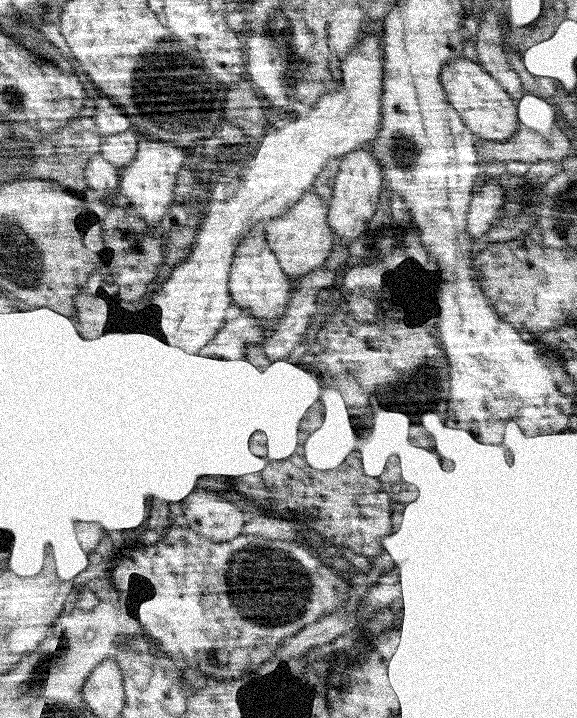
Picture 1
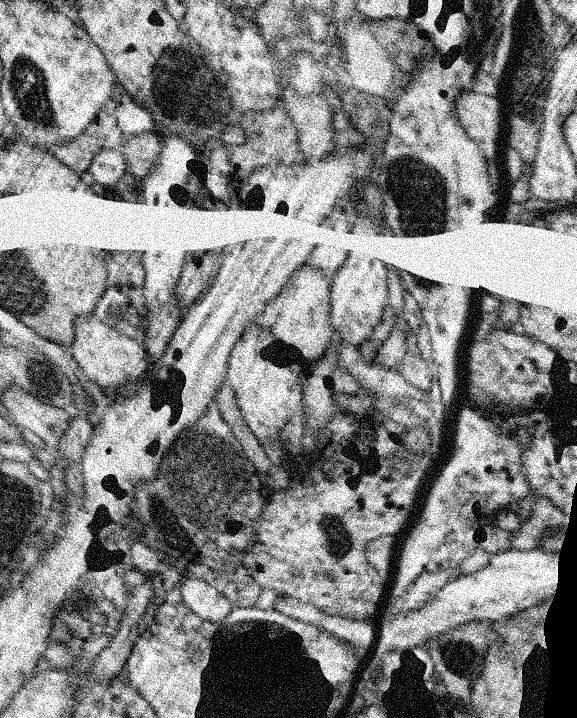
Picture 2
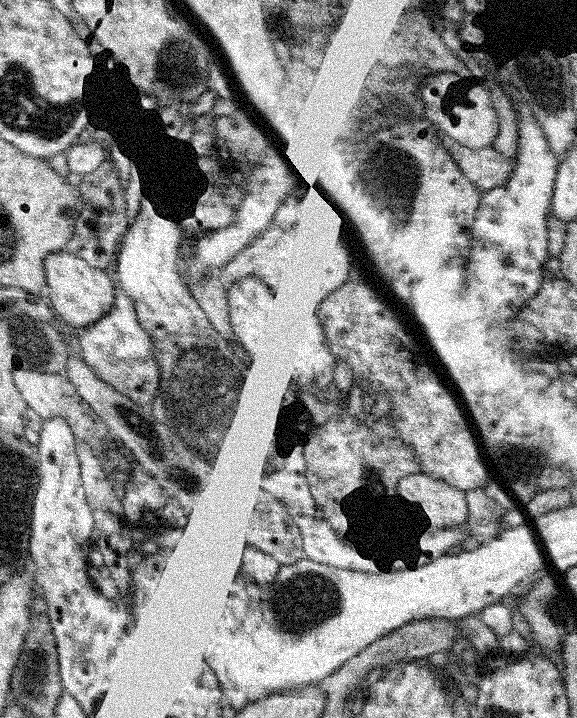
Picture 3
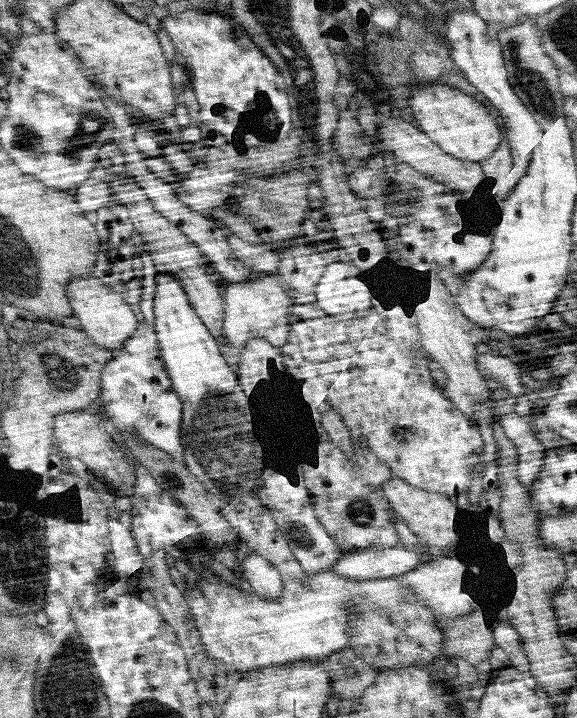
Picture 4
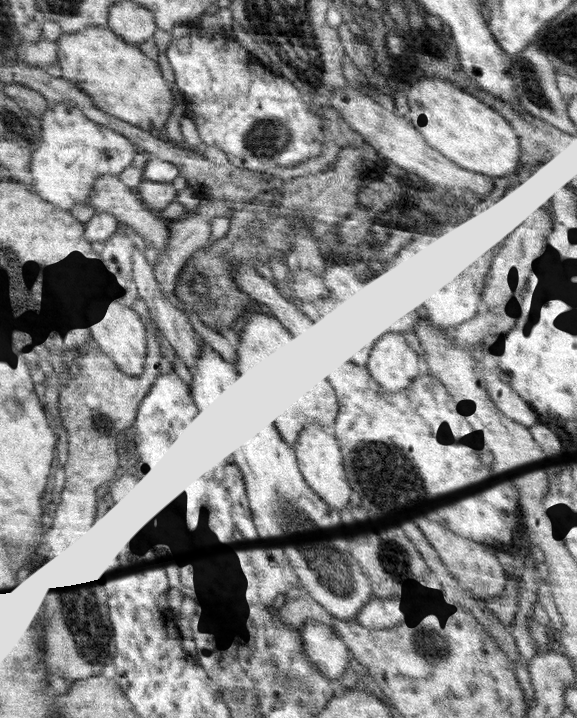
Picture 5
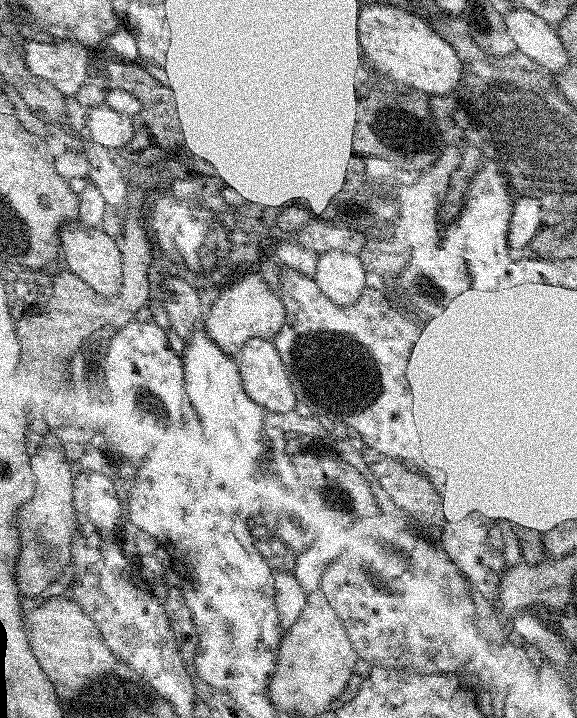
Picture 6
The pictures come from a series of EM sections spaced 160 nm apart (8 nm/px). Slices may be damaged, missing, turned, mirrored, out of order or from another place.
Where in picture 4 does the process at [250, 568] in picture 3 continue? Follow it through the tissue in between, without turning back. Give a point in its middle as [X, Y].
[265, 579]

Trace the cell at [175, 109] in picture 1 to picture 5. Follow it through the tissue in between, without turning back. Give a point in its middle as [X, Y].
[121, 79]

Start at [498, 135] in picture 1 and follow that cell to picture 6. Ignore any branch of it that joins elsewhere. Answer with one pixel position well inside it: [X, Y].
[401, 46]

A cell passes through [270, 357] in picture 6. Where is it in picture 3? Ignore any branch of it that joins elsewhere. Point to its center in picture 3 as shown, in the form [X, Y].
[257, 316]

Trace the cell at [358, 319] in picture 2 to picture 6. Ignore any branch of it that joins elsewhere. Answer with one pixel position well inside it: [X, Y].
[341, 277]

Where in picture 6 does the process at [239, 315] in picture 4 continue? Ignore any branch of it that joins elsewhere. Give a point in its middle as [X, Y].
[248, 309]

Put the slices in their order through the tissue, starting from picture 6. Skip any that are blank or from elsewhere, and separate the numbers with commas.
6, 5, 4, 3, 2, 1

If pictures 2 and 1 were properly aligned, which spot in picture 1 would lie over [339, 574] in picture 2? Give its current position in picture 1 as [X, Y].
[345, 495]

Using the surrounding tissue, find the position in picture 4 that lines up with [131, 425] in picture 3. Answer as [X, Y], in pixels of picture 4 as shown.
[150, 453]

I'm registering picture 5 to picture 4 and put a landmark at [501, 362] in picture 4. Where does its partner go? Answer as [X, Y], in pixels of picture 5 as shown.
[541, 429]

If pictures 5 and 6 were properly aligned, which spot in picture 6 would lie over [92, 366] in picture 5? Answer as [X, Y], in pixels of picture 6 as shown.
[63, 286]

